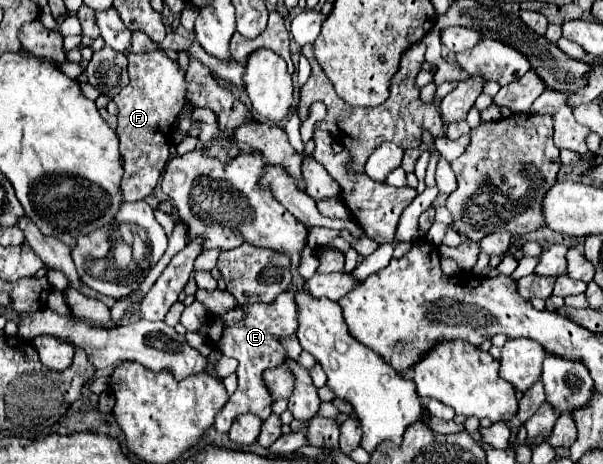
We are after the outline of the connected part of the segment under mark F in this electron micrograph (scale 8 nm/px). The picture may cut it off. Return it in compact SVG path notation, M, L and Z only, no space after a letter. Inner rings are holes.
M164 50L128 54L128 62L130 84L114 96L114 102L118 106L116 134L120 140L120 154L124 156L124 178L120 182L120 190L126 202L136 202L144 200L154 190L164 172L170 148L168 134L184 106L186 80L184 68L170 60Z

